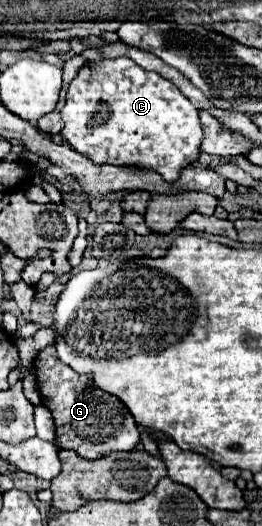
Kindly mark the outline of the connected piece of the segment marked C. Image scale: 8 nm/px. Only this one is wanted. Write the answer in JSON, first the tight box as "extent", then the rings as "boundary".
{"extent":[60,57,204,181],"boundary":[[[128,57],[86,61],[68,87],[66,105],[62,107],[60,115],[64,121],[60,131],[62,137],[72,149],[88,155],[94,163],[148,167],[158,171],[166,181],[176,181],[180,169],[198,159],[204,137],[198,121],[198,109],[180,93],[180,89],[158,73],[138,67]]]}

